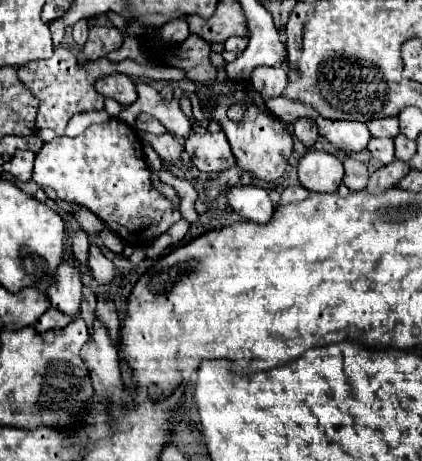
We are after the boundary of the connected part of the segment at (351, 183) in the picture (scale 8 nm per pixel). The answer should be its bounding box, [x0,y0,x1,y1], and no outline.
[344,158,368,190]

